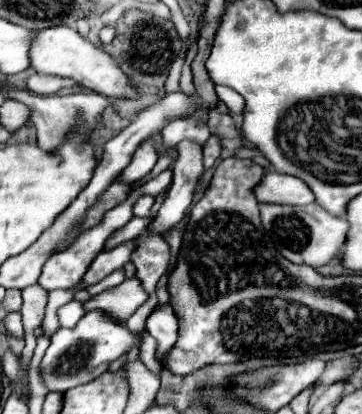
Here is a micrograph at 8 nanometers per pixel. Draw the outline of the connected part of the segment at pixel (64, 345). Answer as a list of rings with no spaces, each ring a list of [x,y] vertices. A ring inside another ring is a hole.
[[[88,311],[80,323],[72,329],[58,329],[50,341],[50,347],[42,359],[42,377],[50,391],[68,391],[72,387],[90,383],[92,379],[100,377],[108,365],[122,355],[130,353],[136,345],[140,347],[142,335],[134,335],[126,323],[116,321],[108,313],[102,311]]]

